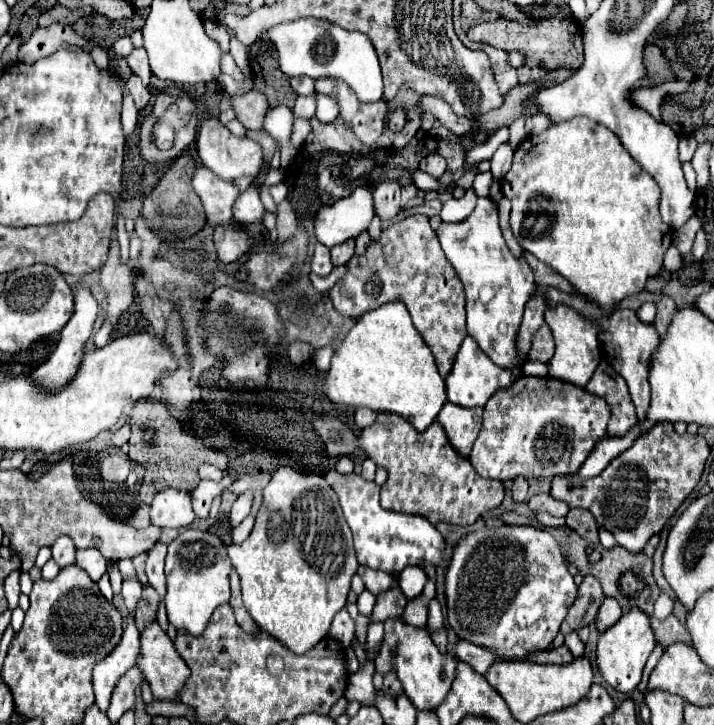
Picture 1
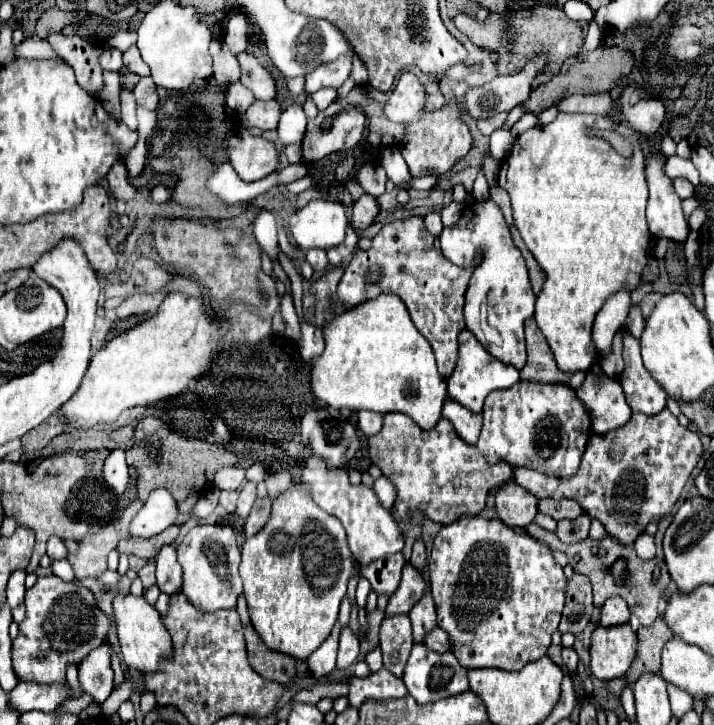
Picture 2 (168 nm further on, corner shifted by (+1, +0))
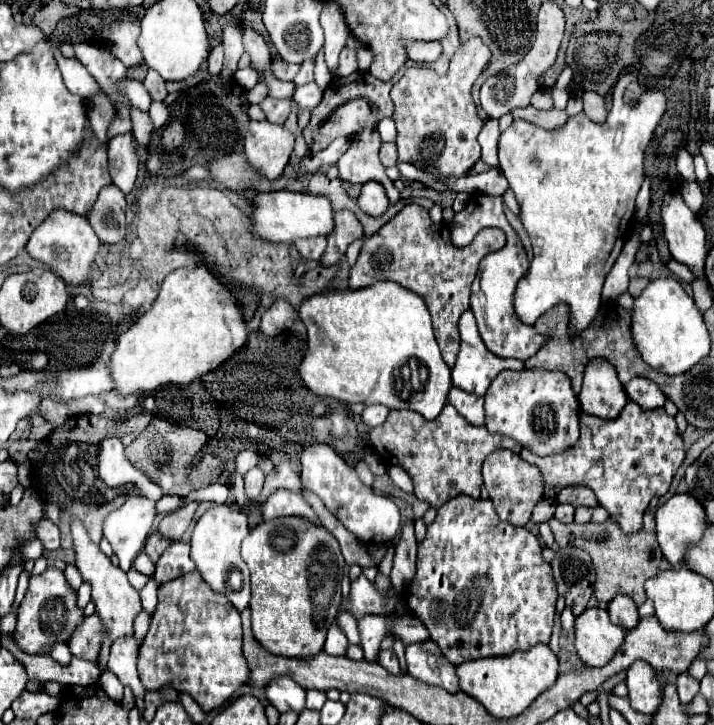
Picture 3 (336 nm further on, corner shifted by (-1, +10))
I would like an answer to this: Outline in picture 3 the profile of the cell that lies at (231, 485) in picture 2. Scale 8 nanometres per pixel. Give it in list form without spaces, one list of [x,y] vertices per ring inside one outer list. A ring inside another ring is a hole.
[[[249,447],[239,453],[236,459],[236,470],[241,475],[245,475],[249,469],[255,467],[258,463],[260,455],[253,447]]]

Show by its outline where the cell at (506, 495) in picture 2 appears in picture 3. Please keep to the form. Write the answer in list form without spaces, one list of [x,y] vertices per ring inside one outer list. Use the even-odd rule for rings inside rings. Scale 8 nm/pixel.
[[[497,449],[493,451],[482,465],[483,485],[489,491],[489,497],[501,517],[501,521],[507,521],[511,525],[527,525],[531,521],[531,513],[535,505],[543,499],[543,481],[537,467],[523,461],[519,455]]]

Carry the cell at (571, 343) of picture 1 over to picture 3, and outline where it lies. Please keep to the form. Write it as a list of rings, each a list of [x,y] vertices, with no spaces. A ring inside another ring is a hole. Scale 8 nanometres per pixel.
[[[617,87],[615,93],[613,93],[613,107],[609,109],[609,115],[607,115],[607,121],[605,123],[595,123],[591,121],[585,113],[579,113],[579,115],[573,115],[569,117],[569,121],[557,129],[541,129],[529,121],[521,121],[521,119],[515,119],[513,125],[501,133],[499,137],[499,169],[503,171],[503,175],[507,177],[509,181],[509,187],[511,191],[515,193],[515,199],[519,203],[519,217],[521,217],[521,223],[525,227],[525,231],[529,233],[529,239],[533,243],[533,263],[527,271],[527,275],[519,281],[517,285],[517,293],[515,293],[515,311],[517,311],[517,317],[527,323],[527,325],[533,325],[537,321],[539,315],[543,315],[547,309],[559,305],[559,303],[565,303],[569,305],[569,335],[575,337],[575,335],[581,335],[585,329],[589,329],[593,317],[597,315],[597,309],[601,307],[601,287],[603,287],[603,281],[607,277],[607,273],[611,271],[615,259],[619,257],[621,253],[621,247],[623,243],[627,241],[629,233],[631,233],[631,227],[633,227],[633,221],[635,221],[635,199],[637,199],[637,193],[643,185],[643,179],[645,179],[645,169],[643,169],[643,159],[645,159],[645,149],[655,133],[655,127],[659,125],[661,117],[663,117],[666,111],[666,97],[659,89],[649,89],[645,91],[635,105],[627,105],[623,101],[623,91]]]

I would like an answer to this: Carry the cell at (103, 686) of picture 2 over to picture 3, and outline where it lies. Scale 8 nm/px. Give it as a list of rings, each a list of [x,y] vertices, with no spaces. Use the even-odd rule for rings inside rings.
[[[123,637],[113,641],[109,655],[109,671],[123,683],[123,686],[131,687],[137,697],[143,698],[146,689],[141,685],[137,672],[137,653],[139,645],[135,643],[133,637]]]

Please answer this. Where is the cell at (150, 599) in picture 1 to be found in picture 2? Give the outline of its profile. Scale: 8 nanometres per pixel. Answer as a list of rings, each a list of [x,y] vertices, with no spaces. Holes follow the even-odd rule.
[[[155,559],[147,561],[147,565],[139,571],[139,577],[141,577],[141,581],[143,581],[143,587],[155,585]]]

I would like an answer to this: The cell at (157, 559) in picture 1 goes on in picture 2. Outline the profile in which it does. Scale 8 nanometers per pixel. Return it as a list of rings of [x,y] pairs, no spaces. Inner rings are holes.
[[[173,545],[163,547],[155,561],[157,561],[157,587],[161,589],[161,593],[171,595],[177,589],[181,589],[183,569],[177,563],[177,551],[175,551],[175,547]]]

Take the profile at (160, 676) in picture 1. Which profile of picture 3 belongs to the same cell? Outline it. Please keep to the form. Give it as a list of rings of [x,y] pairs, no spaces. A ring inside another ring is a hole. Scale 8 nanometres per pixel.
[[[75,517],[71,519],[71,533],[73,533],[73,547],[75,547],[75,553],[77,553],[77,563],[75,565],[81,571],[83,581],[89,581],[91,583],[91,587],[93,587],[91,589],[91,599],[95,601],[97,613],[101,615],[101,619],[103,619],[103,623],[107,627],[105,647],[102,647],[100,651],[100,662],[98,663],[99,670],[102,673],[107,669],[111,643],[115,639],[119,639],[119,635],[123,635],[123,637],[133,635],[133,623],[135,623],[137,615],[143,611],[143,607],[141,607],[139,591],[133,589],[131,583],[127,581],[127,573],[111,563],[111,559],[89,539],[85,527]]]

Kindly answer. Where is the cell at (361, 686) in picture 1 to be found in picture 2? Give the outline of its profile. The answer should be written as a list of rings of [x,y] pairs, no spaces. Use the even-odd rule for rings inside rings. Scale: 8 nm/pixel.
[[[405,563],[403,575],[401,575],[401,583],[399,583],[397,591],[391,595],[389,605],[385,609],[385,615],[409,613],[411,607],[421,599],[421,595],[425,591],[425,585],[427,583],[423,581],[421,573],[411,563]]]

